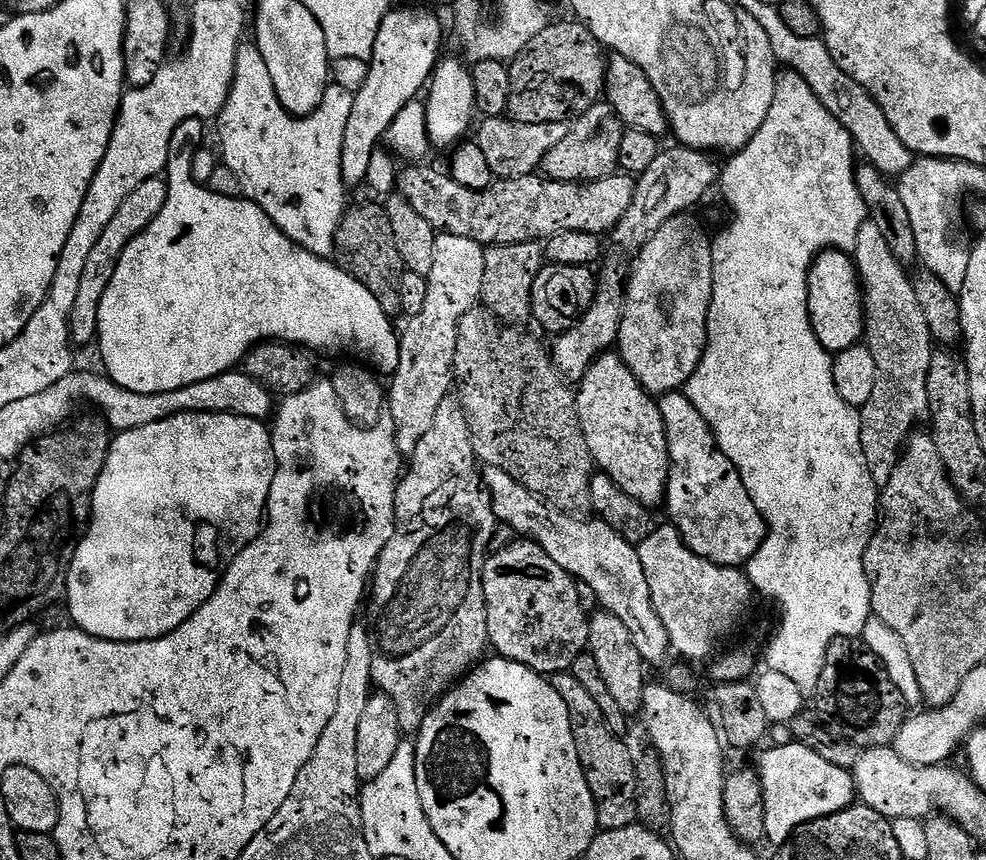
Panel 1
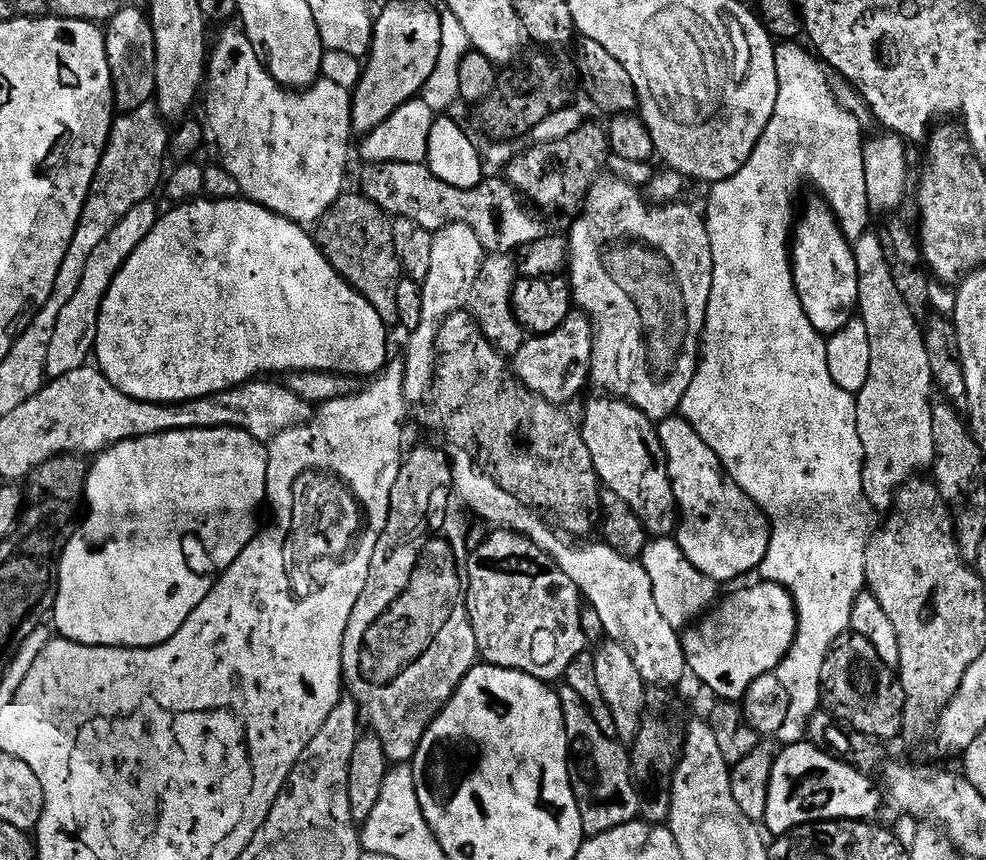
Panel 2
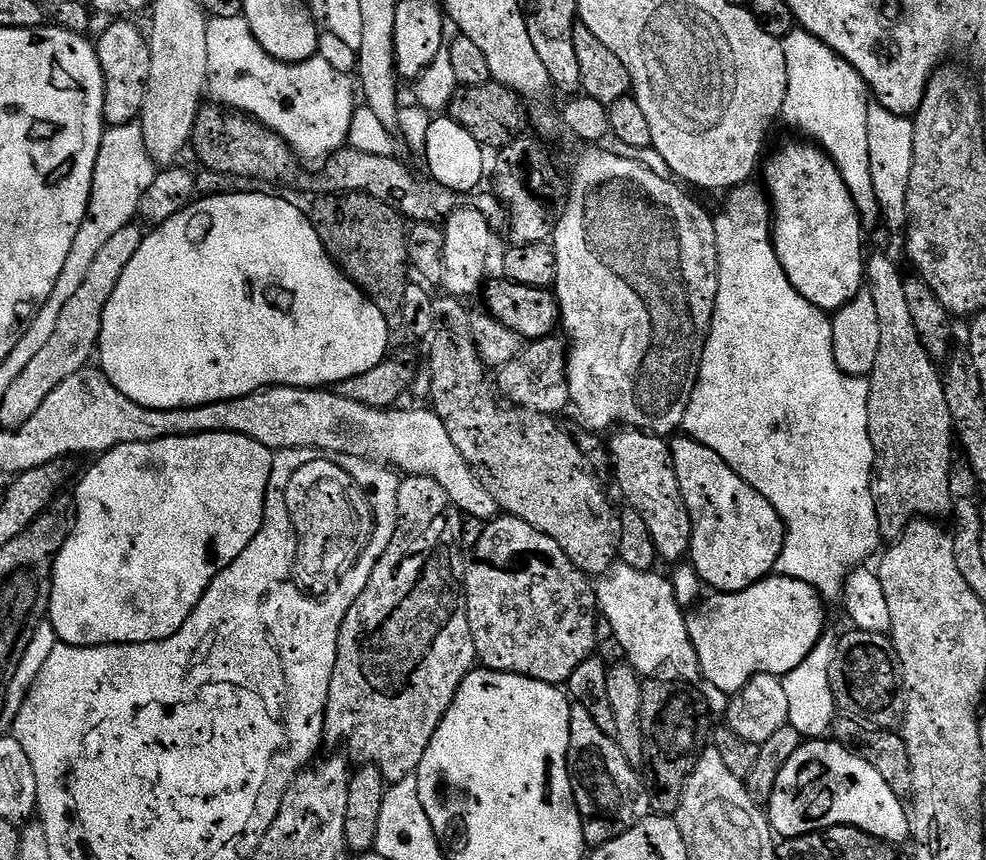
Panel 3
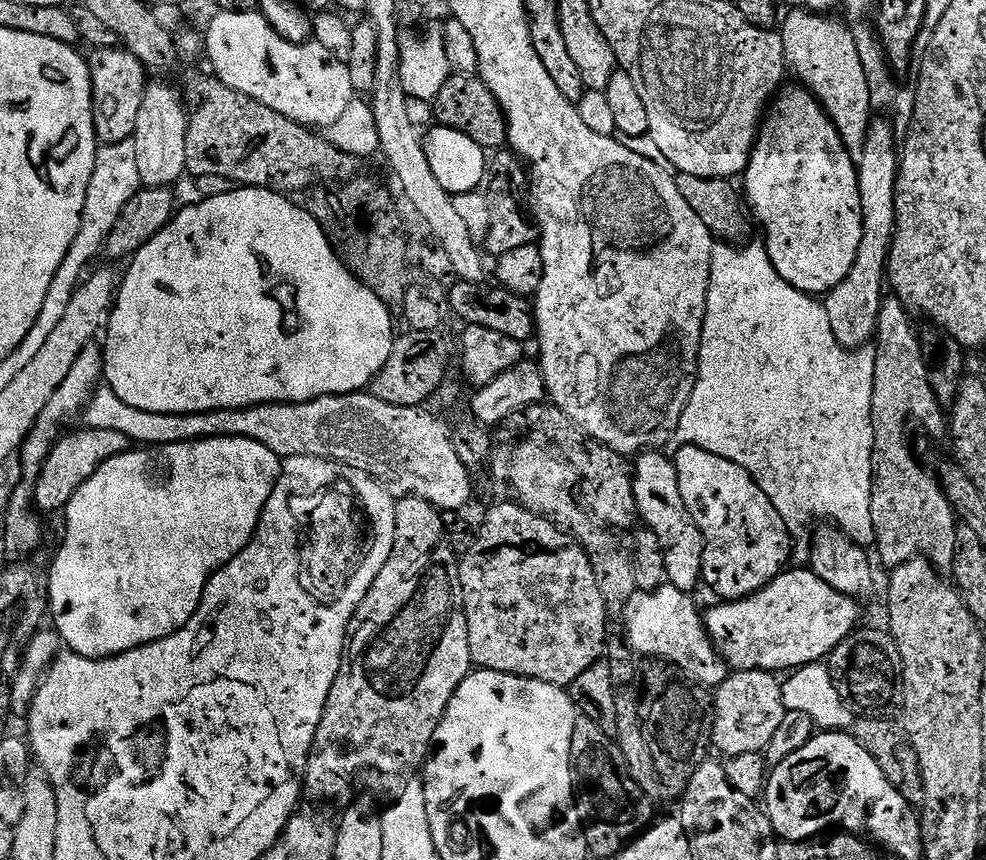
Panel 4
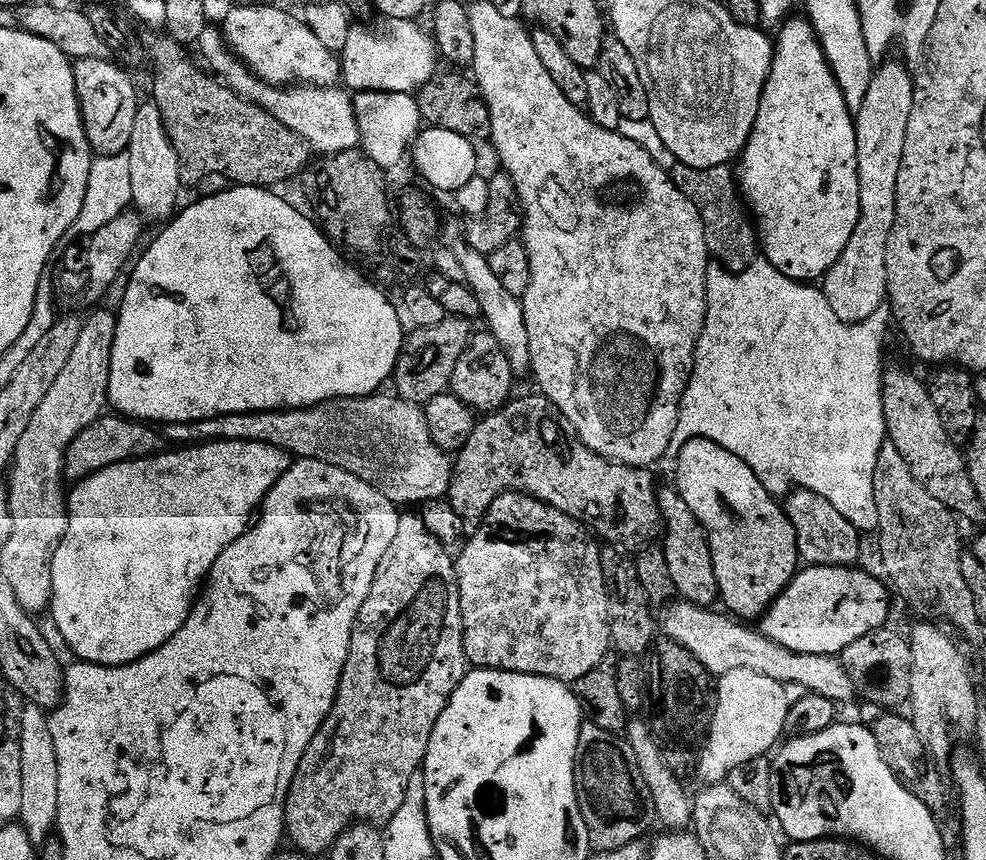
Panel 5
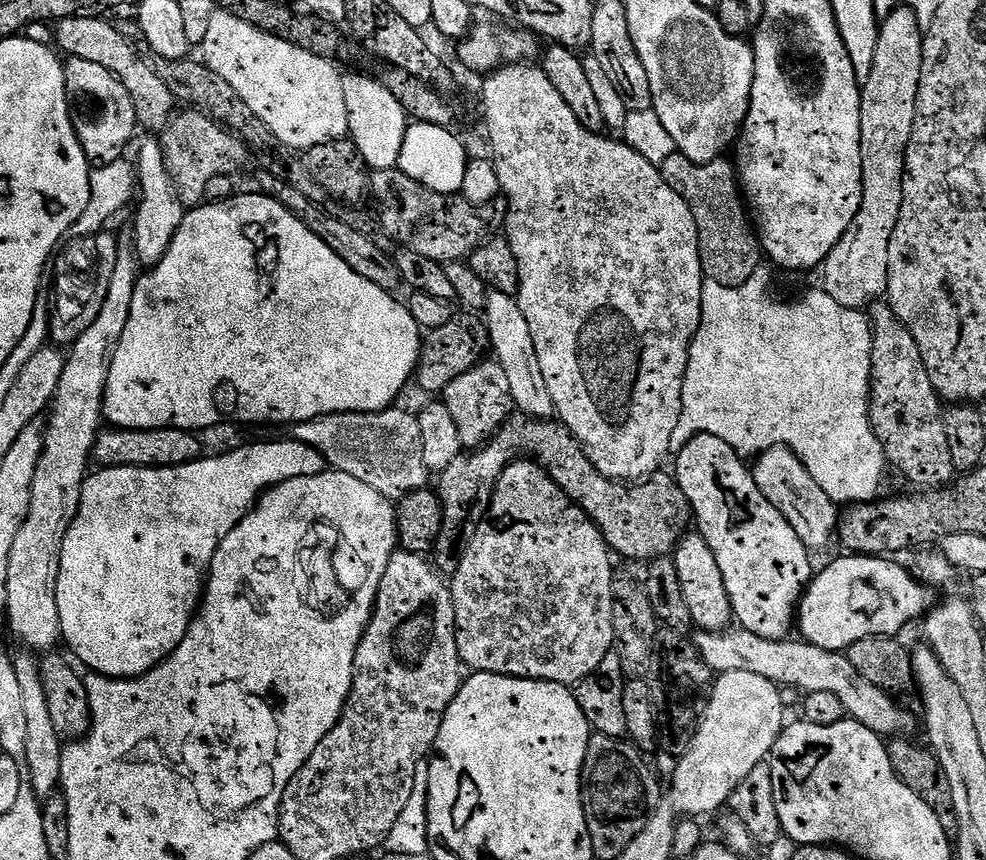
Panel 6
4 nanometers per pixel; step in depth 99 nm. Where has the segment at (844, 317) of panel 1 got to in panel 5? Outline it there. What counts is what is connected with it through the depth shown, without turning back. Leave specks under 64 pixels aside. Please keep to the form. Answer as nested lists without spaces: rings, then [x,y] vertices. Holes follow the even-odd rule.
[[[807,18],[796,19],[785,20],[775,37],[772,65],[762,90],[758,118],[738,160],[738,183],[758,229],[763,259],[786,274],[786,278],[816,282],[842,258],[842,250],[846,250],[846,242],[850,242],[850,234],[854,234],[854,226],[858,226],[858,146],[853,113],[848,111],[844,91],[830,70],[820,39]]]

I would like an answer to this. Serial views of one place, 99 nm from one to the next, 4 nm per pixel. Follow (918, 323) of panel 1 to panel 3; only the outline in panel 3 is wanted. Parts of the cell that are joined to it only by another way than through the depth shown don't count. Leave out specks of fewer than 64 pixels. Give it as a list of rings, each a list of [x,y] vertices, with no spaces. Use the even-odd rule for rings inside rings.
[[[867,257],[866,290],[874,298],[882,333],[878,358],[868,380],[868,433],[876,455],[872,497],[880,535],[888,542],[901,535],[902,526],[909,520],[947,517],[954,507],[951,460],[954,429],[950,406],[946,406],[941,373],[918,340],[906,303],[904,281],[890,257]]]

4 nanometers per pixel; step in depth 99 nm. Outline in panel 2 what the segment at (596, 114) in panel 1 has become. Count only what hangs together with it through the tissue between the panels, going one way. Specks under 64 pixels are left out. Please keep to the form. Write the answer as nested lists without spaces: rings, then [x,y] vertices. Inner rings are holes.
[[[592,122],[584,123],[578,130],[574,130],[574,134],[558,142],[533,143],[531,147],[513,155],[506,166],[506,179],[525,200],[545,213],[575,213],[583,205],[592,185],[605,171],[604,163],[610,160],[607,131]]]

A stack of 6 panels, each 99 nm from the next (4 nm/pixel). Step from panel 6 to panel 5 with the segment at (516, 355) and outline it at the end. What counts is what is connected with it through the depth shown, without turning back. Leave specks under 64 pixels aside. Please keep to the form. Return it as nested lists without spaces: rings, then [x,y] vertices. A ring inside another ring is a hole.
[[[460,242],[460,245],[456,244],[454,249],[459,265],[463,267],[464,283],[474,294],[474,298],[478,298],[480,316],[488,323],[485,324],[487,332],[494,338],[498,338],[502,350],[506,350],[506,358],[510,358],[513,377],[520,378],[524,375],[527,377],[532,370],[530,334],[526,334],[526,314],[521,297],[510,294],[510,290],[506,290],[506,286],[502,286],[502,282],[495,276],[494,270],[490,270],[488,257],[478,254],[478,250],[469,248],[464,242]]]

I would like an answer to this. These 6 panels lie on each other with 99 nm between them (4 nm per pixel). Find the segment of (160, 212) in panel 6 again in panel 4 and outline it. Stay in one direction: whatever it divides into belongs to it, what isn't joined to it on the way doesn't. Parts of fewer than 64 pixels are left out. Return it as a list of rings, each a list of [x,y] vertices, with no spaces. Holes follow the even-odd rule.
[[[149,83],[144,90],[142,107],[138,109],[138,126],[130,144],[138,158],[140,183],[145,188],[166,188],[186,172],[186,130],[188,109],[179,91],[168,84]]]

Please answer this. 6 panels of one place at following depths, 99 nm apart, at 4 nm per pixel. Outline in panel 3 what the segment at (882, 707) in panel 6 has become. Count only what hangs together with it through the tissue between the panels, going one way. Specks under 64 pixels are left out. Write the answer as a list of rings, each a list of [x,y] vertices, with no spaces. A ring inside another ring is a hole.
[[[619,562],[612,565],[607,572],[599,577],[600,585],[595,585],[596,602],[599,611],[602,613],[603,619],[610,622],[610,626],[614,626],[614,634],[618,638],[618,642],[624,651],[624,660],[627,664],[637,672],[644,680],[661,680],[662,682],[674,682],[675,684],[695,685],[701,679],[700,663],[698,662],[698,654],[694,650],[694,642],[690,642],[690,634],[688,633],[688,622],[686,619],[685,609],[680,609],[680,604],[676,601],[676,592],[672,589],[672,584],[664,576],[659,576],[659,571],[643,572],[642,570],[634,570],[634,566],[626,566]]]

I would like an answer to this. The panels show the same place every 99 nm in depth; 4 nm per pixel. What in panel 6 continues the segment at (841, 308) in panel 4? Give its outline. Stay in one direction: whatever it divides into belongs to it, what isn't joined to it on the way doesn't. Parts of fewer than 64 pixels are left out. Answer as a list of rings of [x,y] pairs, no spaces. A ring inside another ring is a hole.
[[[896,8],[880,20],[878,50],[874,50],[874,67],[870,78],[862,81],[860,109],[862,110],[862,134],[860,153],[862,154],[862,206],[850,222],[850,230],[842,234],[838,246],[830,250],[822,265],[824,284],[822,290],[847,308],[867,309],[877,303],[887,293],[888,271],[890,270],[890,238],[894,226],[898,226],[898,214],[902,210],[902,182],[904,181],[904,159],[914,130],[914,114],[918,102],[918,86],[922,78],[922,46],[924,32],[914,10]]]

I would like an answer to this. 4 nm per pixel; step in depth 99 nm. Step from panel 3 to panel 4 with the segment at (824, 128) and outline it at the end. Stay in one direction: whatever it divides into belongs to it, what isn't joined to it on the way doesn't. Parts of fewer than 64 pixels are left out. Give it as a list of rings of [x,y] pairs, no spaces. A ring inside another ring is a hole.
[[[792,8],[789,13],[778,28],[787,67],[796,71],[795,79],[820,101],[849,152],[858,154],[874,109],[870,82],[866,82],[866,70],[862,70],[851,27],[843,19],[831,20],[831,15],[807,12],[804,8]]]

